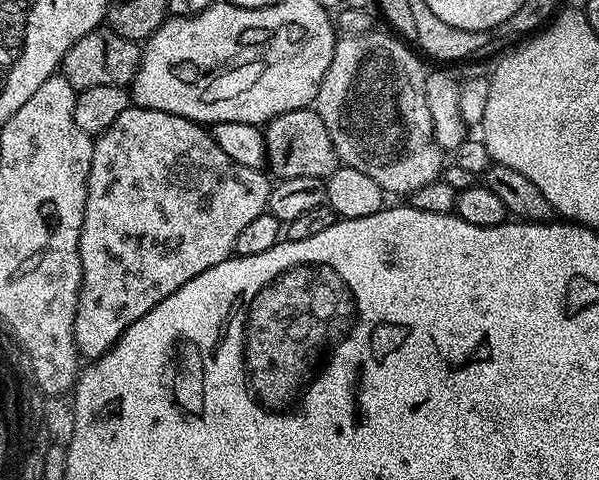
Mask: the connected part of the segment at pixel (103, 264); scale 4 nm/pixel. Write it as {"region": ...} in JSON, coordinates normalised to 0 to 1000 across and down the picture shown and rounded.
{"region":[[[229,223],[209,227],[194,246],[194,256],[187,256],[187,265],[162,279],[154,315],[154,348],[147,356],[144,429],[140,431],[140,456],[130,508],[130,529],[137,550],[137,596],[130,608],[130,638],[124,667],[124,713],[132,738],[145,754],[172,744],[195,715],[204,692],[222,669],[234,665],[234,656],[254,648],[254,640],[260,640],[260,631],[280,623],[280,615],[287,615],[287,606],[307,598],[307,590],[314,590],[314,581],[327,581],[327,573],[334,573],[334,565],[347,565],[347,556],[361,556],[361,548],[379,544],[391,527],[394,496],[401,492],[402,477],[419,456],[427,456],[427,448],[446,442],[452,388],[452,371],[437,352],[407,348],[407,340],[394,340],[394,331],[381,331],[381,323],[374,323],[374,315],[367,315],[367,306],[357,294],[356,275],[346,263],[332,260],[329,252],[307,248],[301,240],[287,240],[280,231]]]}

